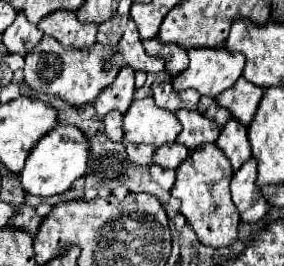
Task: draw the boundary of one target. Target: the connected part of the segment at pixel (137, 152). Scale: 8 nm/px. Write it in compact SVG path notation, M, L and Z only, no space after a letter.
M126 143L126 151L128 151L128 159L136 165L152 165L152 157L154 157L154 151L152 145L132 145L132 143Z

